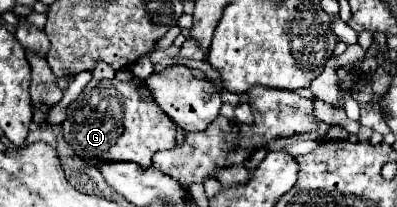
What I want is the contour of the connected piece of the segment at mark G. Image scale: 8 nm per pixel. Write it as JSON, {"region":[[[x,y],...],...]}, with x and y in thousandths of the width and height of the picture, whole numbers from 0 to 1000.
{"region":[[[300,382],[229,391],[199,478],[189,478],[169,527],[169,575],[154,604],[164,681],[184,710],[194,758],[224,797],[244,787],[310,787],[335,778],[360,816],[385,807],[385,749],[395,729],[441,710],[441,604],[395,527],[385,469],[340,391],[305,401]]]}

